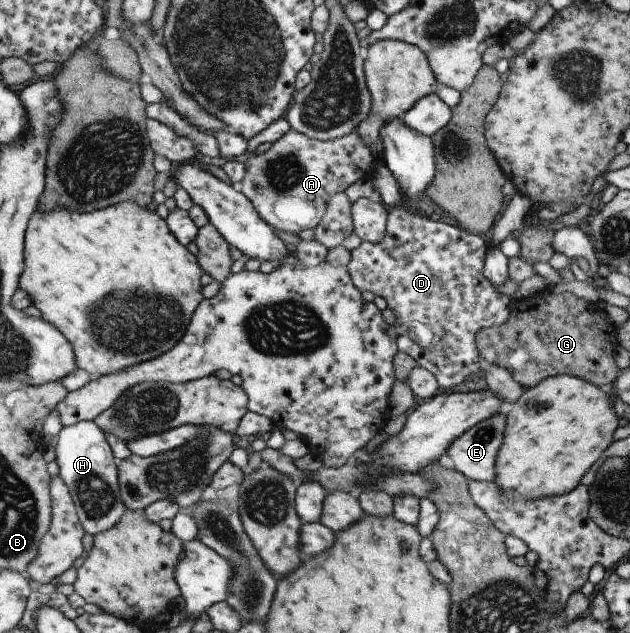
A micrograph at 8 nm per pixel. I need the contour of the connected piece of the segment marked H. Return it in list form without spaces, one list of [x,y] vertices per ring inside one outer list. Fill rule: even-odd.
[[[85,420],[64,427],[55,441],[55,461],[59,475],[67,483],[77,504],[83,529],[93,536],[111,529],[129,510],[120,492],[119,462],[106,436],[96,421]]]

